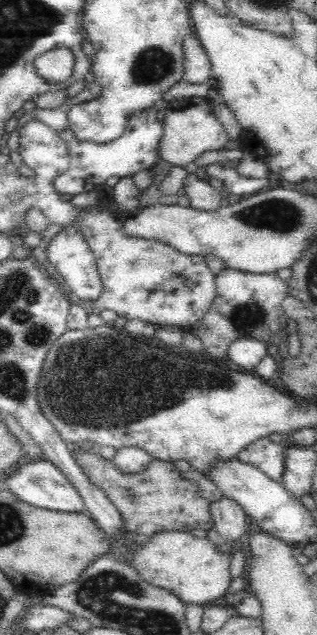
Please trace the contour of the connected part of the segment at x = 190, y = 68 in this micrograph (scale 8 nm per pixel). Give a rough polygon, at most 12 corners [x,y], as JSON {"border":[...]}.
{"border":[[195,34],[182,42],[184,80],[212,82],[209,57]]}

